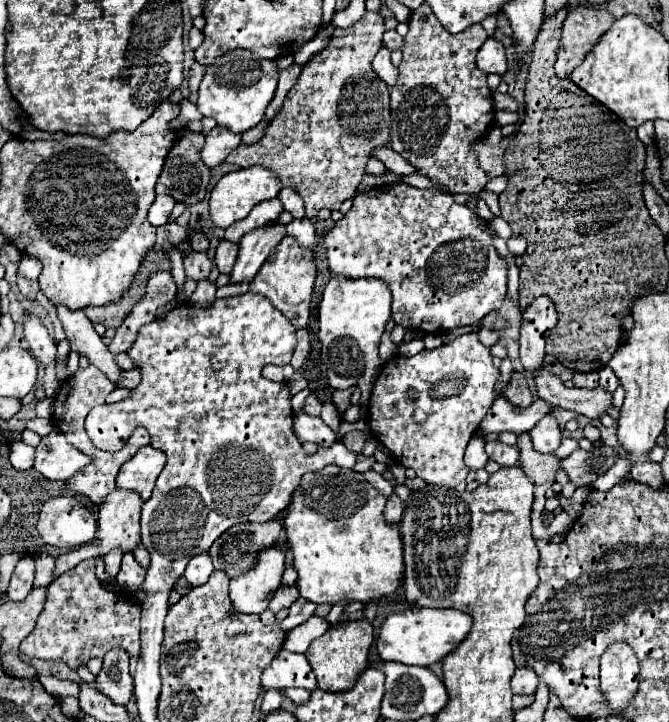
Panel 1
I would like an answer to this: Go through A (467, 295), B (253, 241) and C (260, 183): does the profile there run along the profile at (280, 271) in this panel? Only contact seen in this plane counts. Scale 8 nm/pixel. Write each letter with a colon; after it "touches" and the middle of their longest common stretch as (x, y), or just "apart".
A: touches (298, 243)
B: touches (267, 258)
C: apart

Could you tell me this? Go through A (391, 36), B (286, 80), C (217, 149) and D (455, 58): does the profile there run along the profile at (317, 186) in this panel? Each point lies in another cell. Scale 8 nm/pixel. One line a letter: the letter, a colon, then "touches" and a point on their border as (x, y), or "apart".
A: touches (382, 37)
B: touches (287, 93)
C: touches (231, 151)
D: touches (390, 116)

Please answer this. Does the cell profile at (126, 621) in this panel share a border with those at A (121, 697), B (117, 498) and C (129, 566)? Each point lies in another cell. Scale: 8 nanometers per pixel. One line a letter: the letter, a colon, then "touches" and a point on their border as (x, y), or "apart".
A: touches (116, 648)
B: touches (75, 566)
C: touches (122, 589)

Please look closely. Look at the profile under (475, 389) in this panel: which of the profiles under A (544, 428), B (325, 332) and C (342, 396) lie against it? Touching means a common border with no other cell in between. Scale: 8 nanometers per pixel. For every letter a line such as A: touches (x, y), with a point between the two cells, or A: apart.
A: apart
B: touches (373, 384)
C: apart

